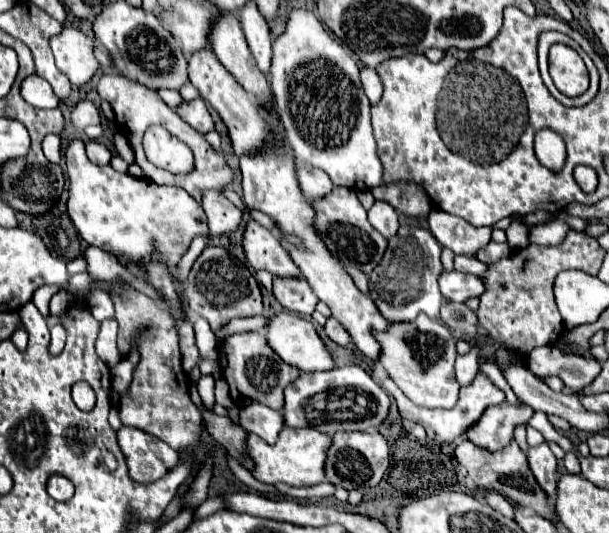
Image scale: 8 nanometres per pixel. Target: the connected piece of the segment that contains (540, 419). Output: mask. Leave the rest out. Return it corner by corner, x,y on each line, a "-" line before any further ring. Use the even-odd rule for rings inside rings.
535,412
533,418
529,420
529,426
537,428
537,430
545,436
545,440
553,440
553,442
561,444
561,448
563,448
565,452
569,452
569,450
573,452
573,444
569,442
569,438
565,438
563,434
559,434
559,432
551,426
551,422
547,420
547,416
545,416
543,412

